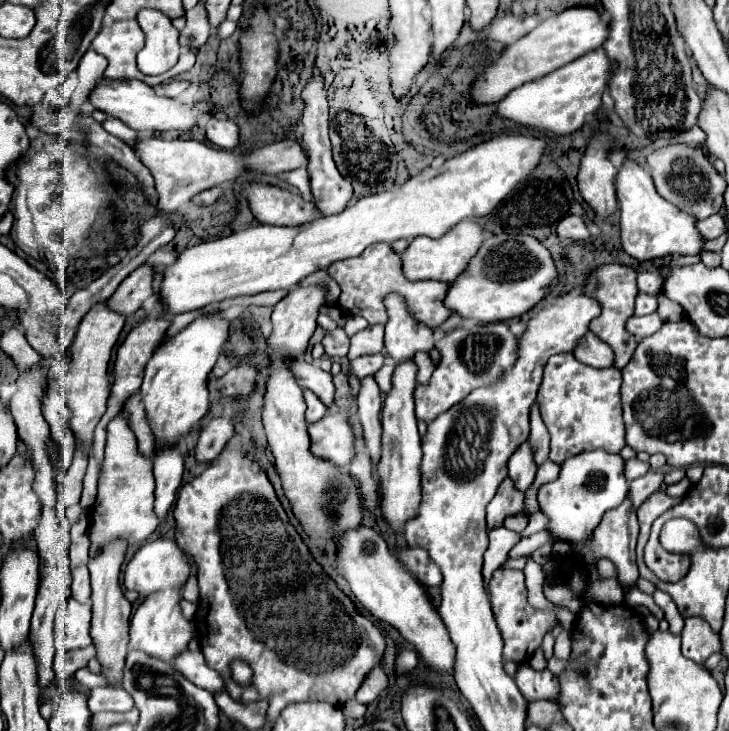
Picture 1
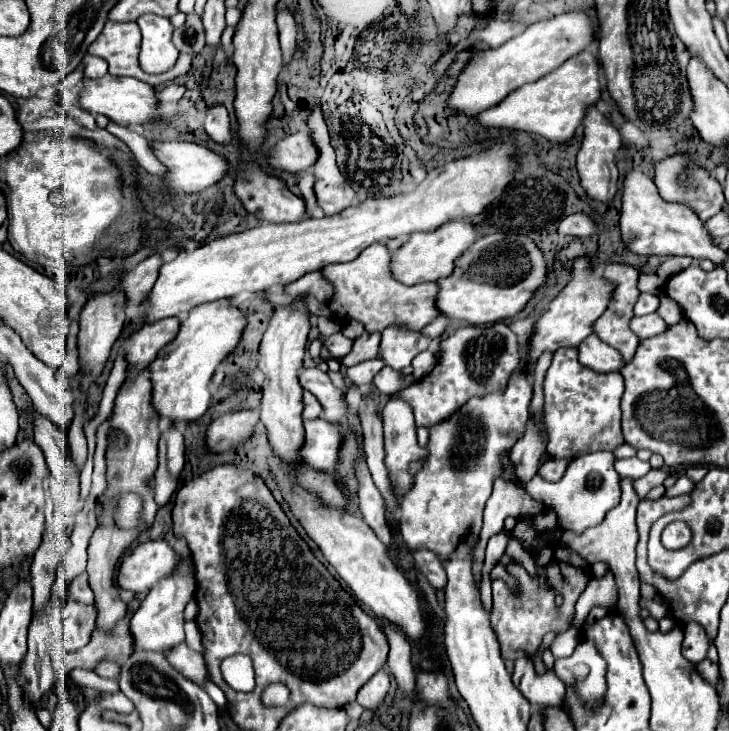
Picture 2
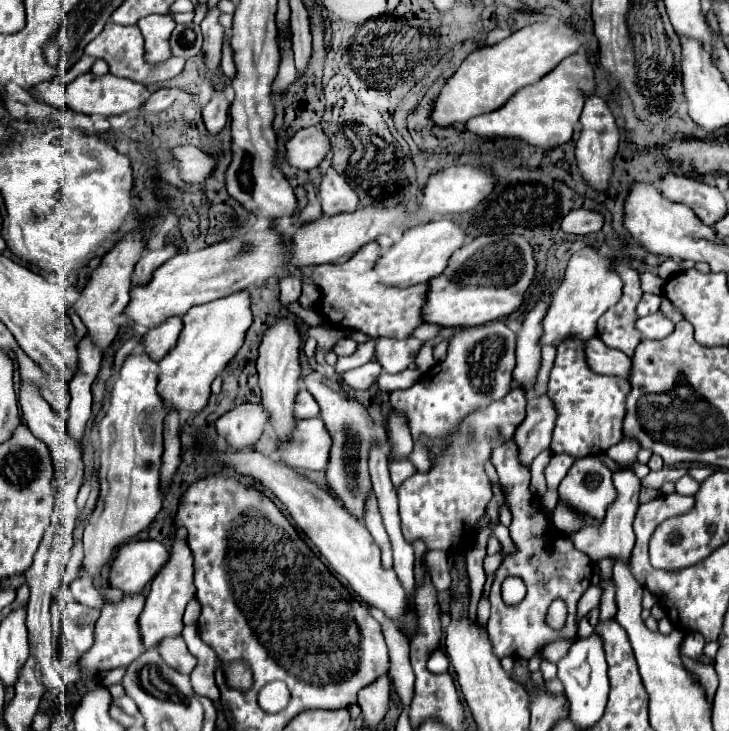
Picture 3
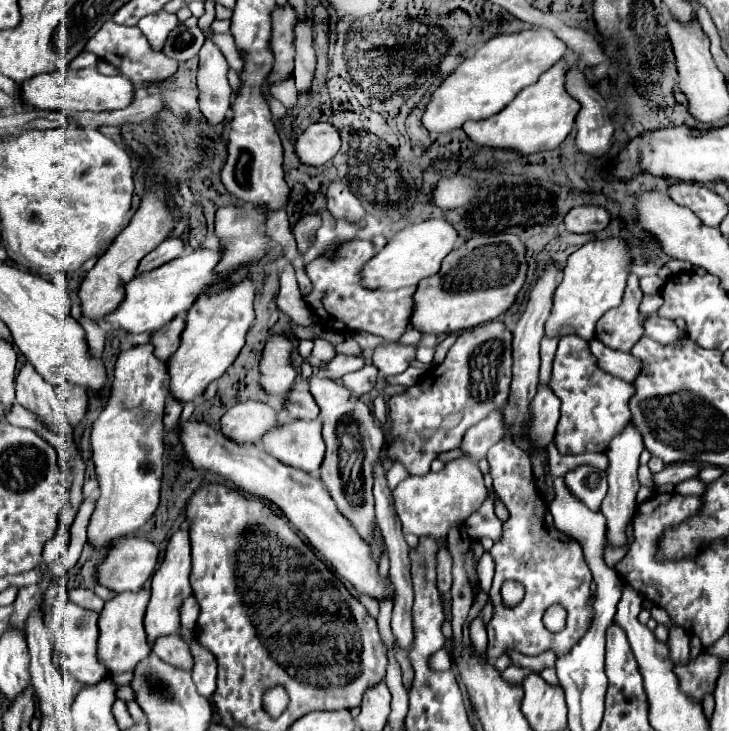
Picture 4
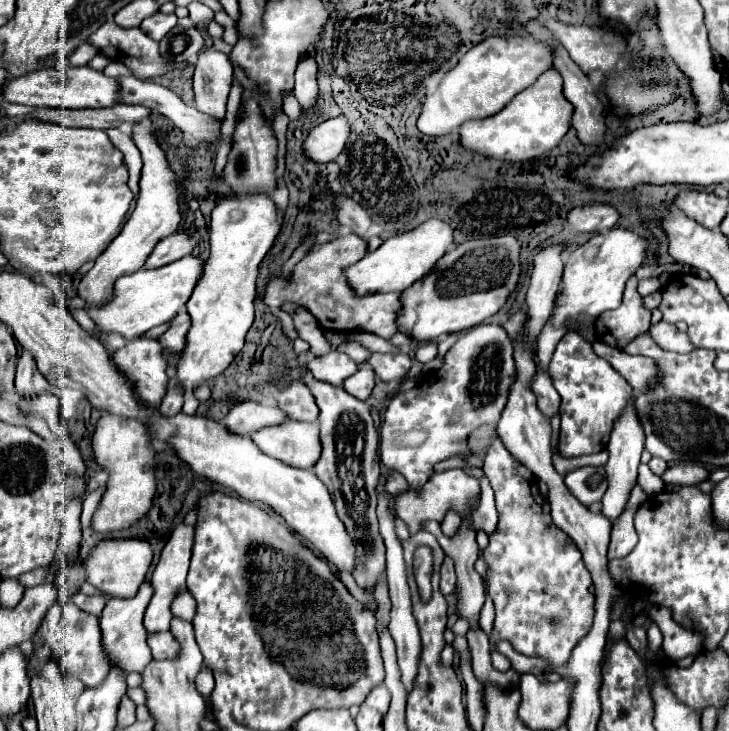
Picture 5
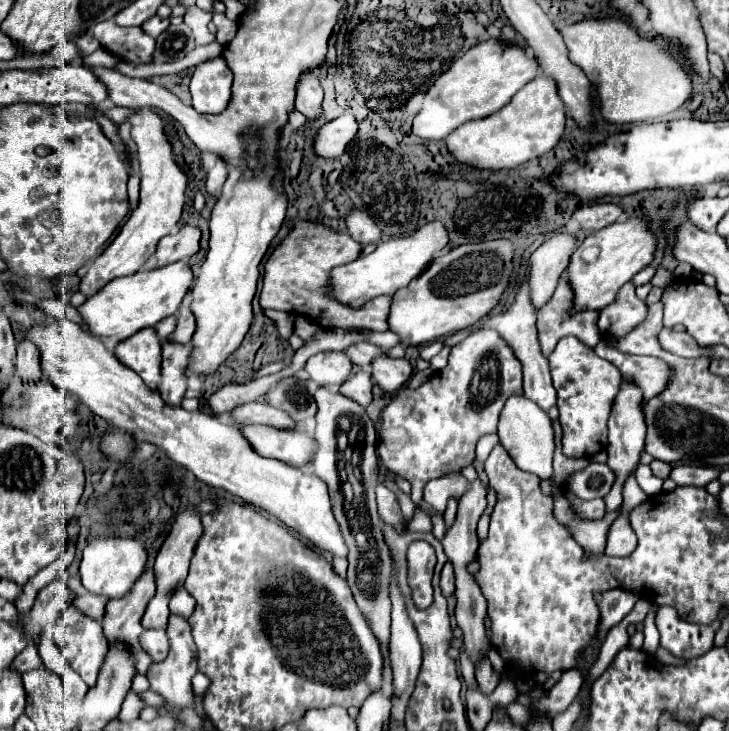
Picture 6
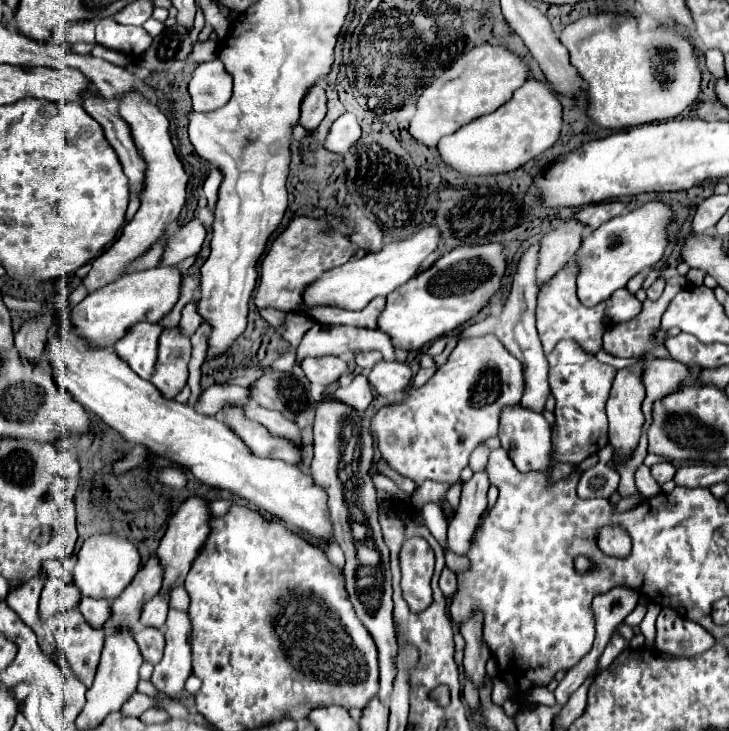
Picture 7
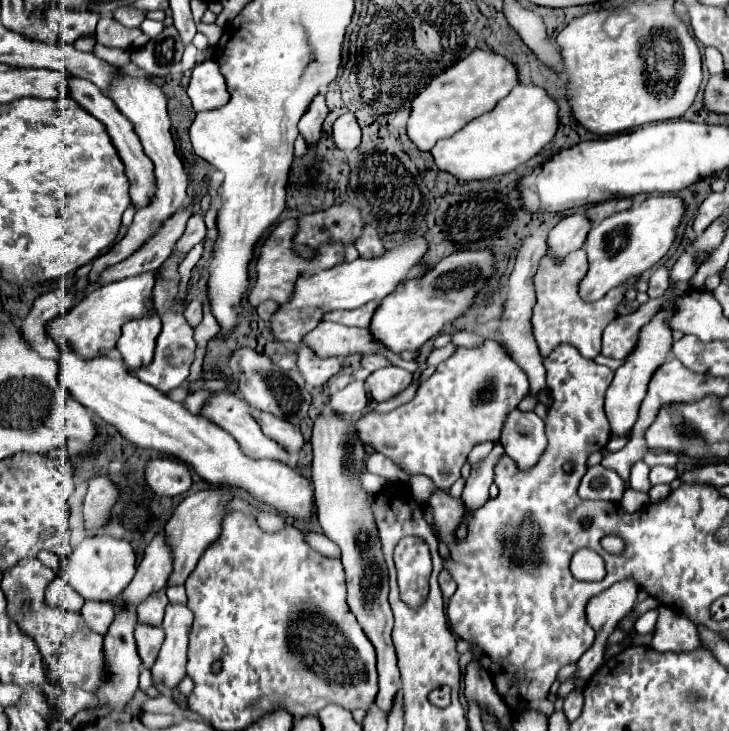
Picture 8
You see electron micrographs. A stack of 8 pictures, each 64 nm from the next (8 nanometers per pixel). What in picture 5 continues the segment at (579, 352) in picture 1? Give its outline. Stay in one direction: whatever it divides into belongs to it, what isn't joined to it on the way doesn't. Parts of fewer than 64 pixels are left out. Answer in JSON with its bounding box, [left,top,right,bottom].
[592,340,656,390]

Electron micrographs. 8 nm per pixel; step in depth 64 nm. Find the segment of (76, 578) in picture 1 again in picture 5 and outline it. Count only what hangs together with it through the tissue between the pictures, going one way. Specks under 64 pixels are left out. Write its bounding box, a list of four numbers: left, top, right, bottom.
[70,592,106,616]

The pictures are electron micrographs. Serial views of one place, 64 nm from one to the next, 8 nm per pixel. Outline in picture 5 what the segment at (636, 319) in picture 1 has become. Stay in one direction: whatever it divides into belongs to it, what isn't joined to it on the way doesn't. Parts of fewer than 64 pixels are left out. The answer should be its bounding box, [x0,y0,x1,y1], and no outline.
[648,320,694,352]

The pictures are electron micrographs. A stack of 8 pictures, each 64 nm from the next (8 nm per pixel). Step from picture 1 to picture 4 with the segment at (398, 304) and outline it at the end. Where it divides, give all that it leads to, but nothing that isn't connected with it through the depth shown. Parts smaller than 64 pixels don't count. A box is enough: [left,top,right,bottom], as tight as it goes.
[372,342,416,376]

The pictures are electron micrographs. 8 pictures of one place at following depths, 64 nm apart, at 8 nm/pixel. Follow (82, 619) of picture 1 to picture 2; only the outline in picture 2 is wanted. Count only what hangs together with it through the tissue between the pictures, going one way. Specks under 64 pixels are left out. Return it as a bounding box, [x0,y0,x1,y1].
[63,600,96,649]

